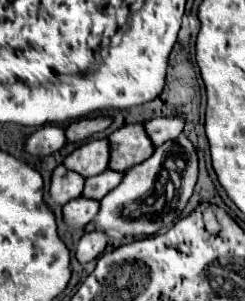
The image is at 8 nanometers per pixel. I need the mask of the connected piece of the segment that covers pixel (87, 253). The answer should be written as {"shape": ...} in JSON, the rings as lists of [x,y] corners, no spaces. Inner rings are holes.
{"shape":[[[100,229],[86,231],[76,247],[76,259],[80,263],[88,263],[88,261],[96,259],[106,249],[106,243],[108,243],[108,235],[104,231],[100,231]]]}

